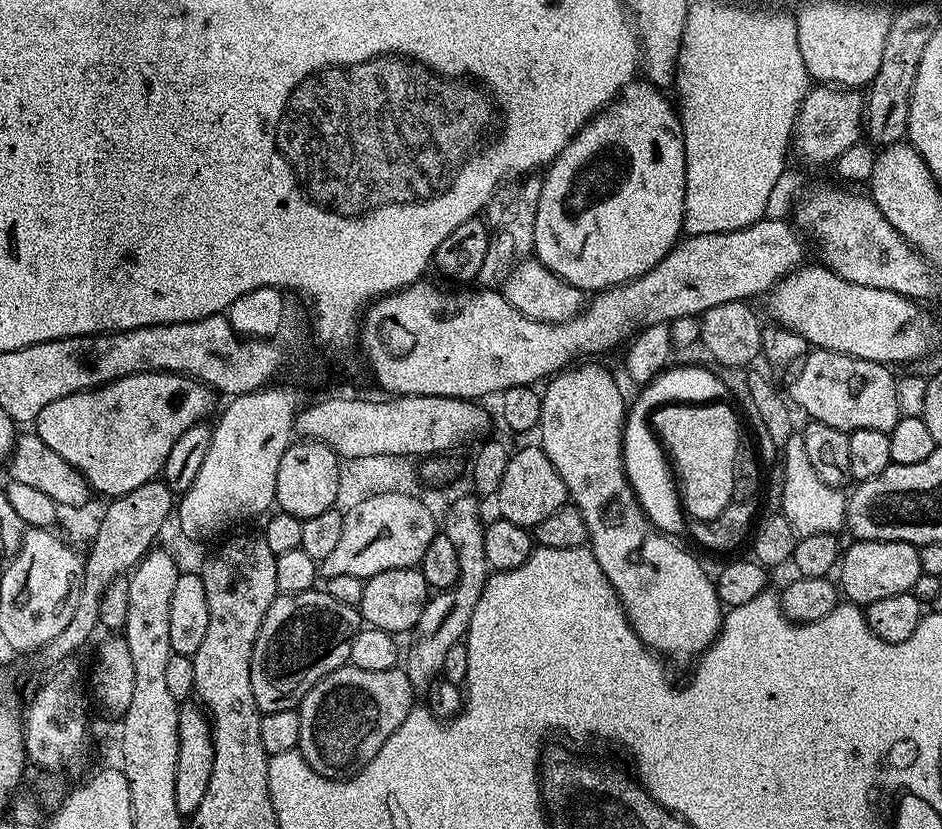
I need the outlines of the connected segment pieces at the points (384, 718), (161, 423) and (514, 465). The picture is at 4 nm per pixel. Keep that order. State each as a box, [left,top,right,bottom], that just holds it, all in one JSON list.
[[298,666,414,780],[34,372,214,498],[494,446,569,530]]

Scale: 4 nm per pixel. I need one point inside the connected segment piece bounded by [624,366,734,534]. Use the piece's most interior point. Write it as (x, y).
(651, 466)

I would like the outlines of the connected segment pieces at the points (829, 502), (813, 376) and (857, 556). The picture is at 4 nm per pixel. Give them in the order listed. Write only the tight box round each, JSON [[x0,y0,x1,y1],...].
[[782,434,848,536],[790,350,900,433],[838,540,920,606]]

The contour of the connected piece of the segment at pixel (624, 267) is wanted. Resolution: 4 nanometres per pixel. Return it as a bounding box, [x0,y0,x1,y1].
[532,82,686,288]

